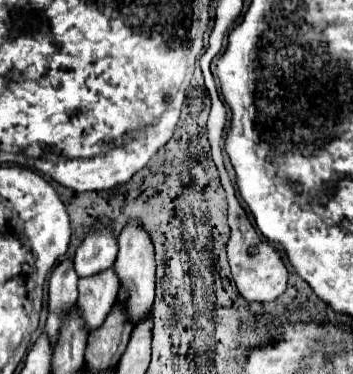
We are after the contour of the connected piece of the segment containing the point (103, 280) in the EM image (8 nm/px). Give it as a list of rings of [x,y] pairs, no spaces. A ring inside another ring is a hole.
[[[113,267],[97,275],[79,279],[77,305],[81,307],[89,329],[97,329],[103,323],[103,317],[107,317],[111,305],[117,299],[117,291],[119,291],[119,277],[115,275]]]

